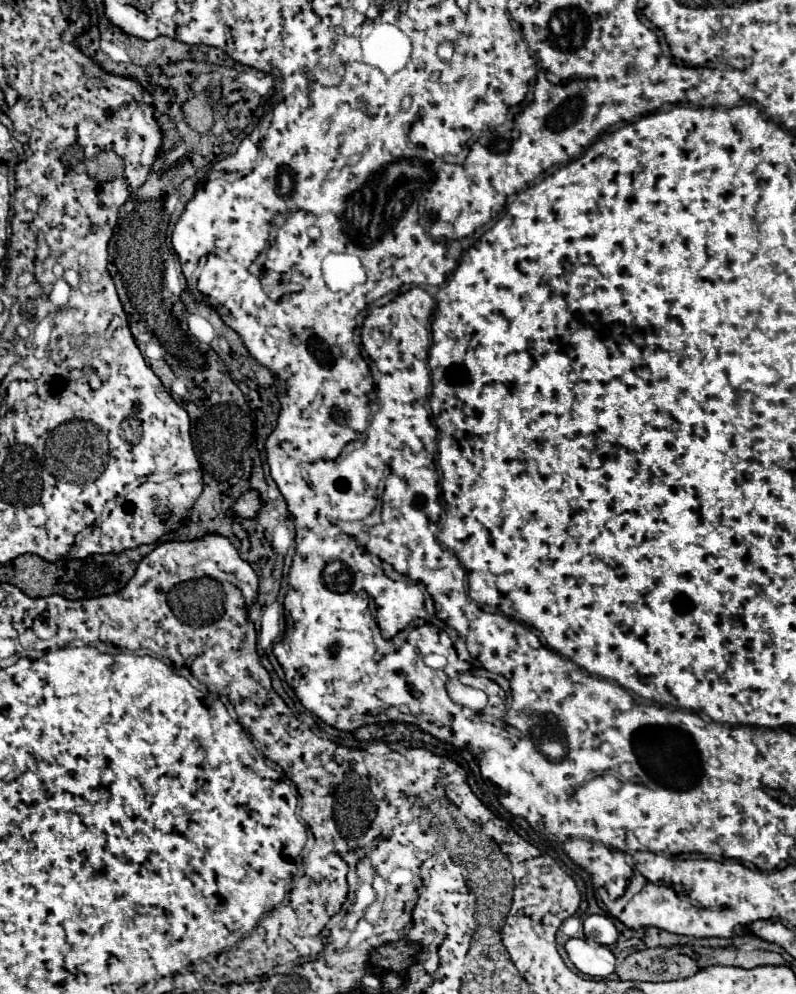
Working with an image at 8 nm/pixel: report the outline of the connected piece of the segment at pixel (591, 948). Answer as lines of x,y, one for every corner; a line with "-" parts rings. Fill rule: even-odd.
571,938
565,944
565,950
571,962
575,964
575,968
587,976
605,978
615,970
615,956
603,944
581,940
581,938

